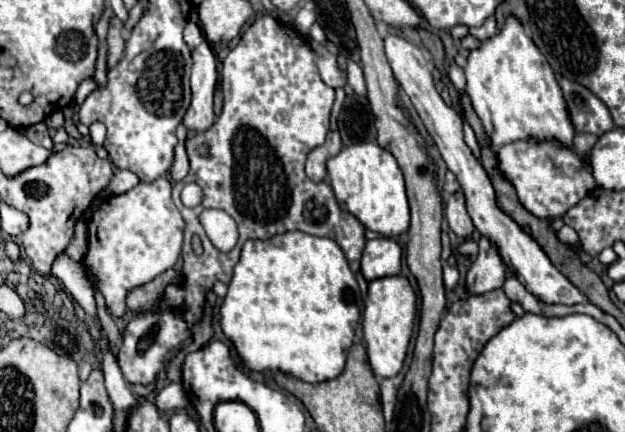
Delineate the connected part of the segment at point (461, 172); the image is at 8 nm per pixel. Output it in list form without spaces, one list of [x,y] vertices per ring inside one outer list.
[[[386,35],[384,37],[384,49],[386,49],[386,57],[388,57],[388,63],[392,67],[392,73],[394,73],[396,81],[402,85],[404,93],[410,97],[416,113],[420,115],[424,127],[428,129],[428,133],[432,135],[440,155],[444,157],[446,167],[458,177],[458,181],[462,185],[462,191],[466,195],[468,213],[470,213],[476,229],[482,235],[486,235],[500,249],[500,255],[502,255],[504,263],[514,271],[518,281],[530,293],[534,293],[542,303],[548,303],[548,305],[556,305],[556,303],[562,303],[562,305],[586,303],[586,297],[552,265],[552,261],[546,257],[546,253],[540,249],[540,245],[530,235],[526,235],[496,205],[494,187],[492,187],[484,167],[480,165],[478,159],[474,159],[472,151],[464,143],[464,135],[462,135],[464,119],[462,119],[462,115],[458,111],[448,107],[442,101],[442,97],[438,95],[438,91],[436,91],[436,87],[432,83],[432,75],[430,75],[430,71],[426,67],[426,59],[424,59],[422,51],[416,45],[412,45],[410,41],[406,41],[404,37],[398,37],[398,35]]]

